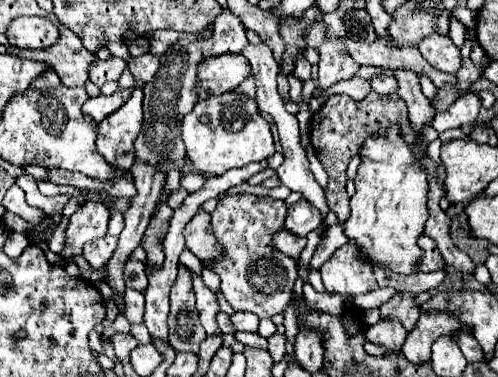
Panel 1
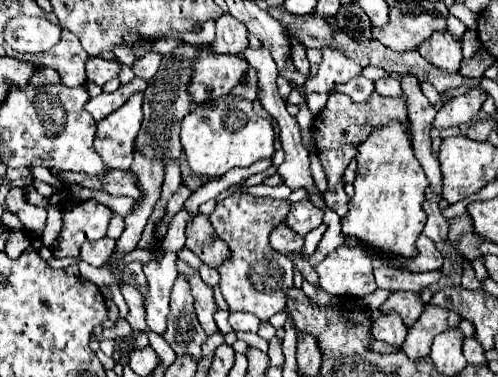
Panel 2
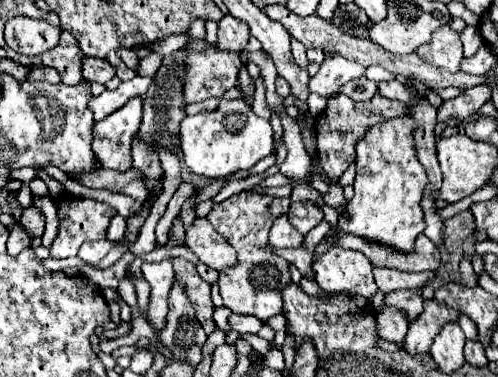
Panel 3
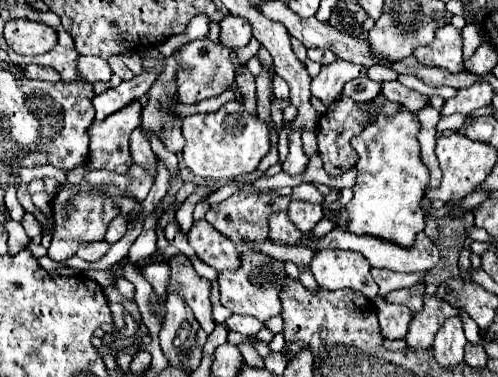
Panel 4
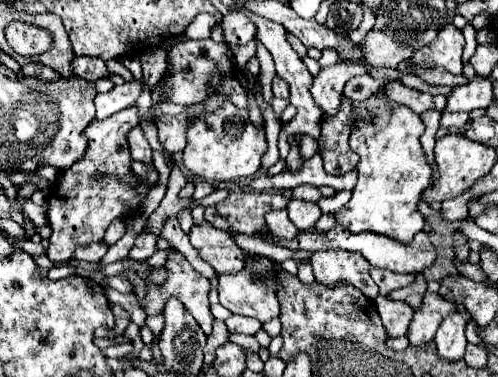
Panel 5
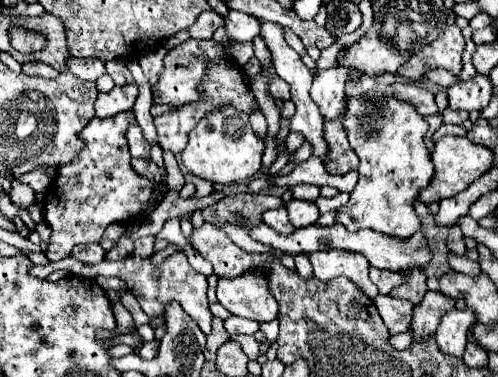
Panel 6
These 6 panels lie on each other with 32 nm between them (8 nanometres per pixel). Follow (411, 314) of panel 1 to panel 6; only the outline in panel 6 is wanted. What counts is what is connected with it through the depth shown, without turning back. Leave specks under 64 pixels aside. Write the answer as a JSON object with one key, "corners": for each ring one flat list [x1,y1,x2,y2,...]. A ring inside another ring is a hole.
{"corners":[[420,270,420,272,404,272,406,276,408,276,408,284,402,284,400,288,394,288,390,294,394,296,394,298,406,298,406,300,410,300,414,306,418,306,420,304,420,300,422,300,422,296,426,294,426,276,424,276,424,272]]}

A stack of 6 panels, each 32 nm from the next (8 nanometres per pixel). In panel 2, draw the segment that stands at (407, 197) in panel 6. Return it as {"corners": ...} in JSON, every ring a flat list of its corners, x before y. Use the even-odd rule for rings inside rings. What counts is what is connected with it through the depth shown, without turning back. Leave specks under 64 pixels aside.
{"corners":[[392,122,382,128,376,128,362,144,358,150,358,172,354,178,354,188,356,194,350,198,350,212,346,218,342,218,342,232,344,236,352,236,360,240,368,250,374,254,386,258,386,260,400,260,398,264,392,264,394,270,408,272,406,262,418,256,416,248,416,238,422,234,424,224,426,224,426,212,424,212,424,202,426,202,426,188,428,180,426,174,420,166,420,162,414,158,412,152,412,142,408,138,408,124]]}

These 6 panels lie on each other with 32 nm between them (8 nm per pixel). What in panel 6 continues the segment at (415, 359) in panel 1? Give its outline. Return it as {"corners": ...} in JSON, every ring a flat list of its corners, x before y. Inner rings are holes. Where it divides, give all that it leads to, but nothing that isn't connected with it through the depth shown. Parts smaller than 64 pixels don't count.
{"corners":[[426,292,424,300,414,306,414,320,412,320,412,340,422,342,434,336,442,316,454,308,454,300,448,300,440,292]]}

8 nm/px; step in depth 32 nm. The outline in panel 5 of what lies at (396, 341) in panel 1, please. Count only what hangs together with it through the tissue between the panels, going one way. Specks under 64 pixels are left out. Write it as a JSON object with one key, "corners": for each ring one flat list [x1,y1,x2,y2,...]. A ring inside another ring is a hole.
{"corners":[[381,295,376,297,374,305,390,338,398,338,408,332,408,324,414,316,412,308,404,306,404,302,393,301]]}

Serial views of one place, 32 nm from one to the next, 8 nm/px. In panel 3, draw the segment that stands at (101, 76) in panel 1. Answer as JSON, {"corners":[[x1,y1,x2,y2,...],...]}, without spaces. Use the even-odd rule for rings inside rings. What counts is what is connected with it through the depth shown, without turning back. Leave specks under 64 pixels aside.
{"corners":[[92,56,84,58,84,80,106,84,114,76,116,76,116,68,108,60,92,58]]}

